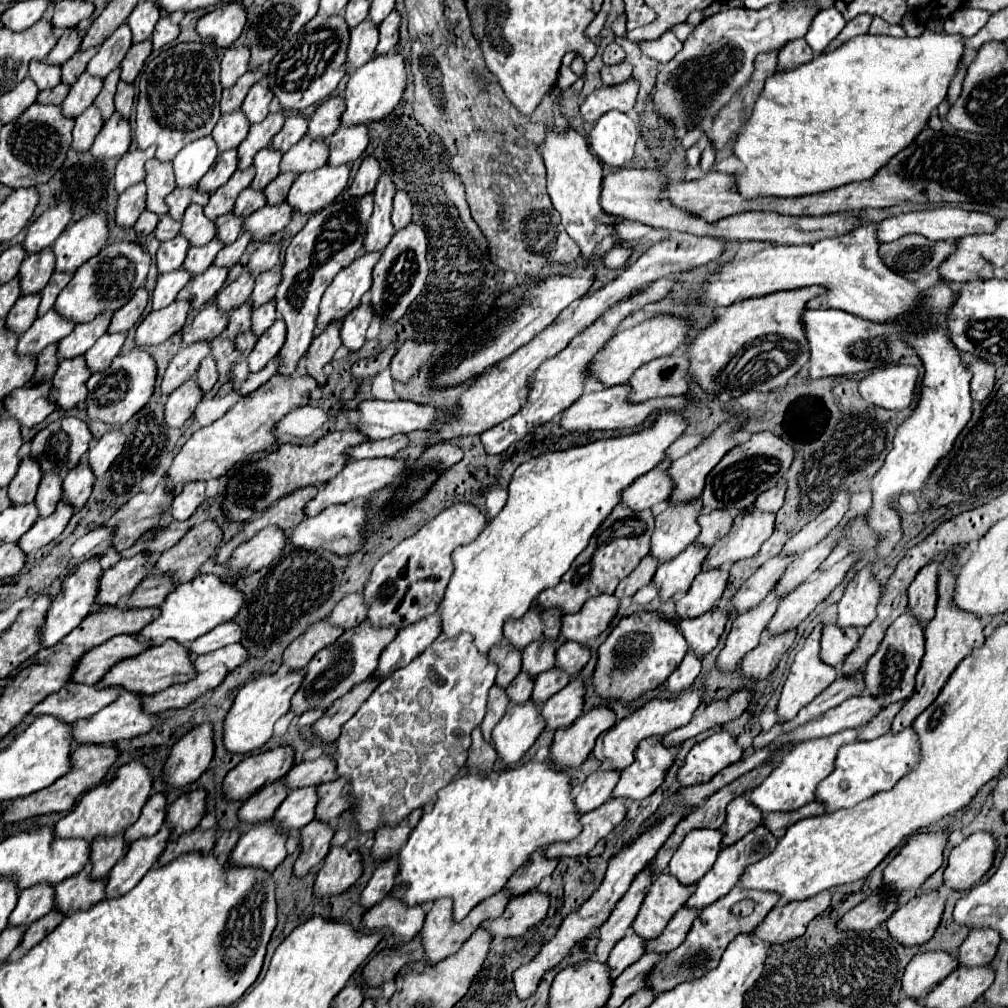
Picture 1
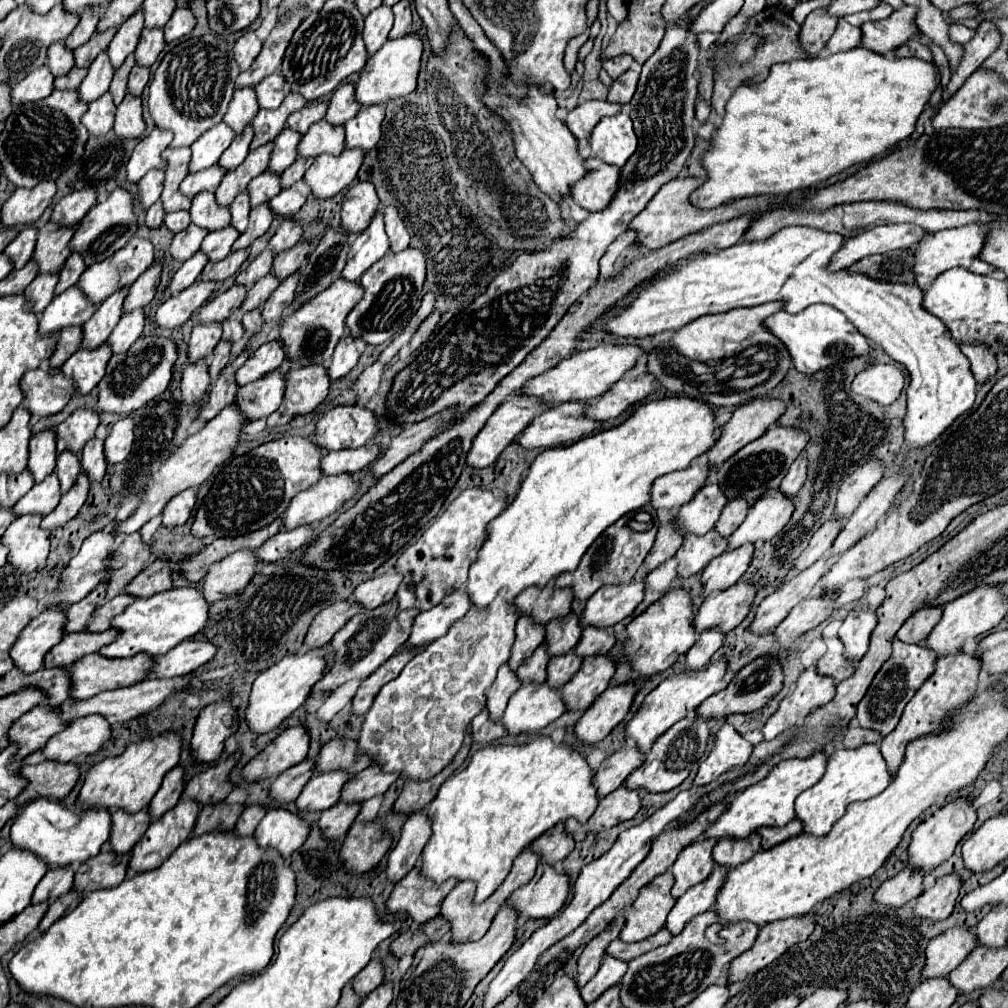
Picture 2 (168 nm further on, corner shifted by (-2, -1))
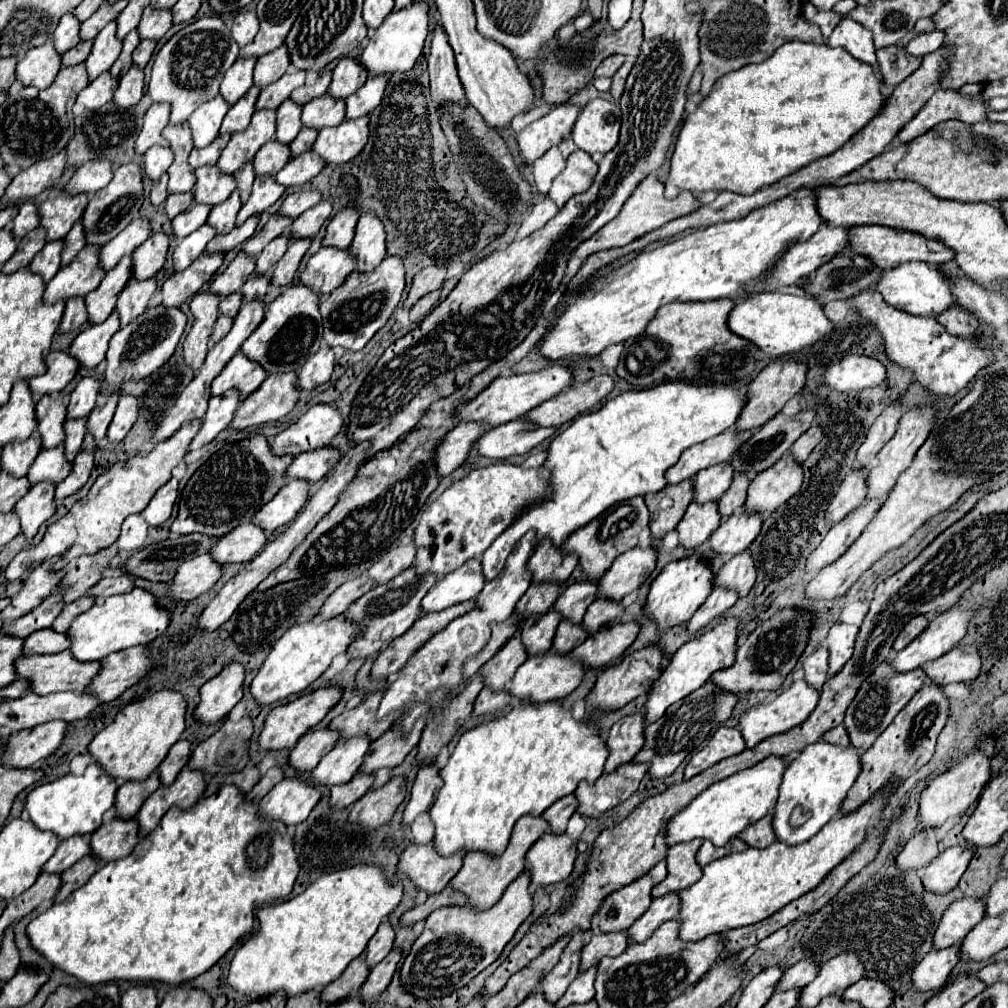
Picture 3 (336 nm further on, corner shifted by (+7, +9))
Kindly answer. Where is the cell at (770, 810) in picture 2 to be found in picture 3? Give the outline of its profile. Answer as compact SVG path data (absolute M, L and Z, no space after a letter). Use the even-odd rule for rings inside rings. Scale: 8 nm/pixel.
M767 757L751 769L739 771L723 781L717 781L715 785L705 789L691 805L687 805L683 813L677 813L677 817L669 821L669 845L693 841L697 837L709 839L717 847L727 845L747 825L763 819L775 809L779 785L787 767L789 763L785 757Z

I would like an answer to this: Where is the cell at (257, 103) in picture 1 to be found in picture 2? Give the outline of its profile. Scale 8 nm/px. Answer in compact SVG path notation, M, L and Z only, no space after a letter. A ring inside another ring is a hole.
M272 73L266 79L262 79L256 85L256 95L258 95L260 107L276 109L282 103L282 99L286 97L284 87L286 87L286 79L282 79L282 73Z

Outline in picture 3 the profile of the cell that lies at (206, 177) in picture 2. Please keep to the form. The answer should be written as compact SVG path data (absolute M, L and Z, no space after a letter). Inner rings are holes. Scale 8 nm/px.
M217 137L211 145L207 145L203 149L193 149L191 155L189 155L191 169L195 171L195 169L205 167L205 165L215 165L217 159L219 159L219 155L221 155L221 151L227 145L227 141L229 141L229 137Z

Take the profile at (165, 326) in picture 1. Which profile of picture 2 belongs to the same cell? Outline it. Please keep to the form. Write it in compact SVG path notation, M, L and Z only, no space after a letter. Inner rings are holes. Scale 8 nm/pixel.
M196 281L188 289L172 295L166 303L162 303L156 311L156 323L164 329L176 329L184 325L190 315L200 309L216 289L216 281Z

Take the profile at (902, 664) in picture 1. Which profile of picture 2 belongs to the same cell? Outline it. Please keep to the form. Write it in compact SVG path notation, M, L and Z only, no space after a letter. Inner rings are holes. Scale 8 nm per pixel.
M894 639L892 649L894 649L892 657L882 665L882 669L874 677L868 693L858 703L858 715L856 715L860 727L878 731L880 737L886 737L890 731L896 729L904 707L916 695L916 691L922 687L922 683L934 673L934 667L936 667L934 651L926 649L924 645L910 645L910 643L902 643L900 639Z

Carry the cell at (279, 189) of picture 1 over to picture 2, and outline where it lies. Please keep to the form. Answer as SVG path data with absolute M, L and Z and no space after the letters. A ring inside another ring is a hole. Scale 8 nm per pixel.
M296 159L296 161L282 173L282 187L286 189L286 187L294 185L296 181L300 181L302 175L308 171L308 167L310 167L312 161L314 161L314 159Z

